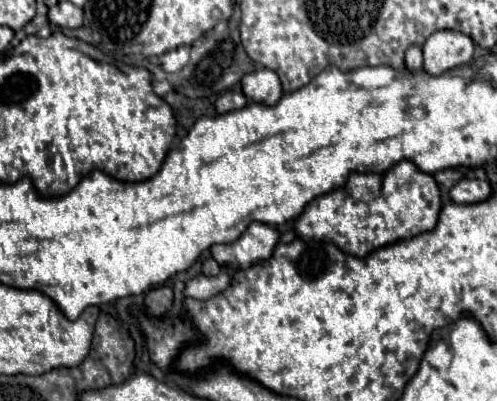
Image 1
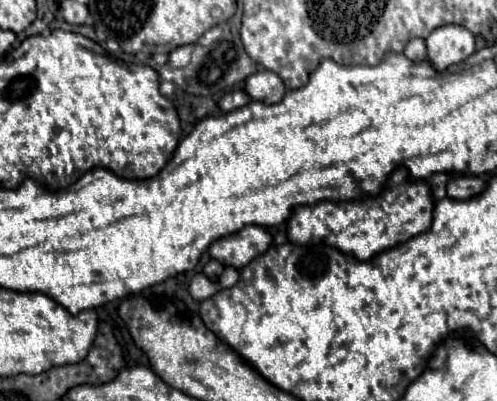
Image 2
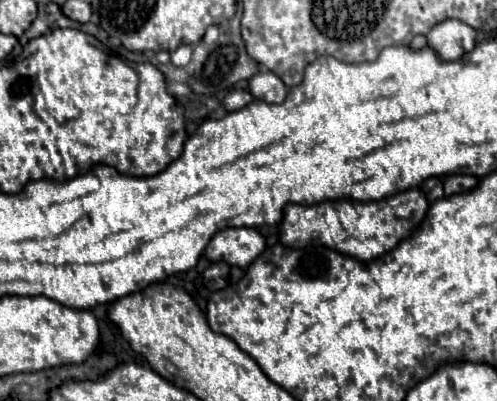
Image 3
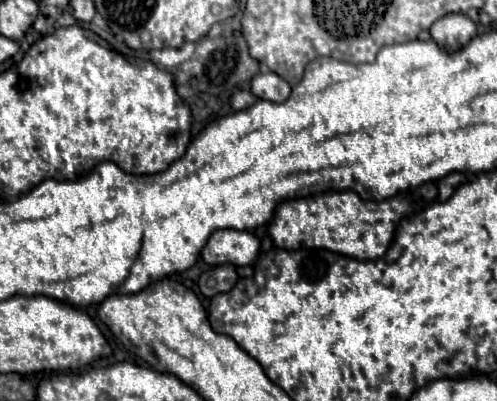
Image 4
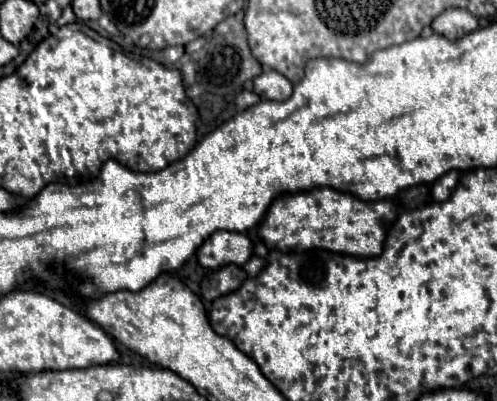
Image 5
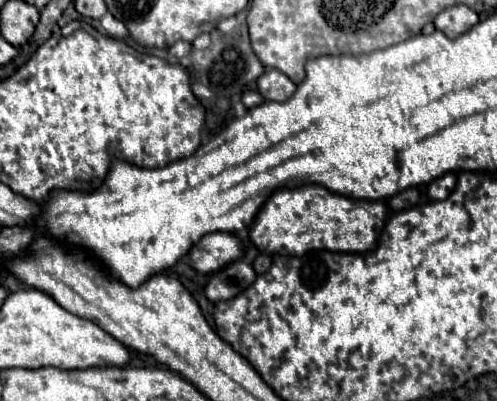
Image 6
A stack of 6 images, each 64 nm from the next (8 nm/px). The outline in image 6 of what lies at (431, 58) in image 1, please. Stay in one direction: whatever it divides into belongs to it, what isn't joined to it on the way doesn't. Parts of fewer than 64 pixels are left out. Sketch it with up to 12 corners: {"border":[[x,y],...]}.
{"border":[[452,6],[434,18],[448,38],[462,36],[478,24],[468,6]]}

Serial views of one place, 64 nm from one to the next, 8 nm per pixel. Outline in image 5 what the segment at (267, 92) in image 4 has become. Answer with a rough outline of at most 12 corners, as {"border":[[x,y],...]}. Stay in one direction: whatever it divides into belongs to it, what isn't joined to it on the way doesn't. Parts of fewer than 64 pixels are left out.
{"border":[[276,70],[256,76],[254,92],[264,100],[290,98],[292,84]]}

